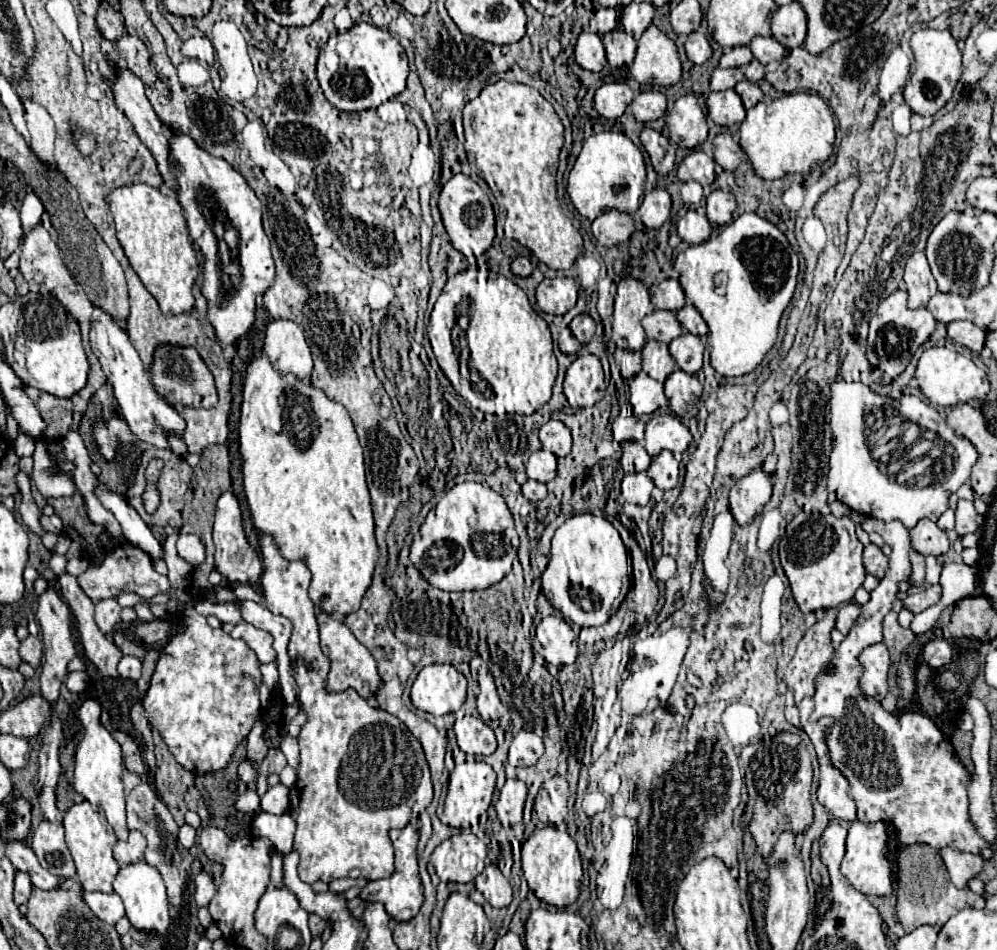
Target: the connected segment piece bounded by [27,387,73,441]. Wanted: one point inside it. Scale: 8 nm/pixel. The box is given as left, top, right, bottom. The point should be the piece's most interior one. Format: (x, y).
(58, 413)

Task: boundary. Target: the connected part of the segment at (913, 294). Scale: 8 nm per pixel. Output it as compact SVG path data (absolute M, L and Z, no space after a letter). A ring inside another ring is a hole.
M923 251L913 253L907 259L903 281L909 291L911 309L927 305L927 301L937 293L937 283L935 283L935 277L931 275L931 269L929 269L929 263L927 263L927 257Z

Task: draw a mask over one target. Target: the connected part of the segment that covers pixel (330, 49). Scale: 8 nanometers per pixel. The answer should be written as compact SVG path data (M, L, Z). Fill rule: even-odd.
M357 23L345 33L335 33L321 47L317 61L317 79L325 97L339 111L375 109L383 101L399 95L405 89L409 65L405 49L389 31L371 23Z

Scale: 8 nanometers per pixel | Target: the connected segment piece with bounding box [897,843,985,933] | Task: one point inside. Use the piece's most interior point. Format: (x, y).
(926, 896)

